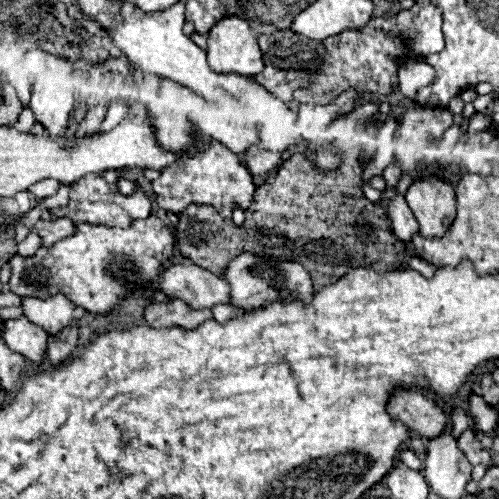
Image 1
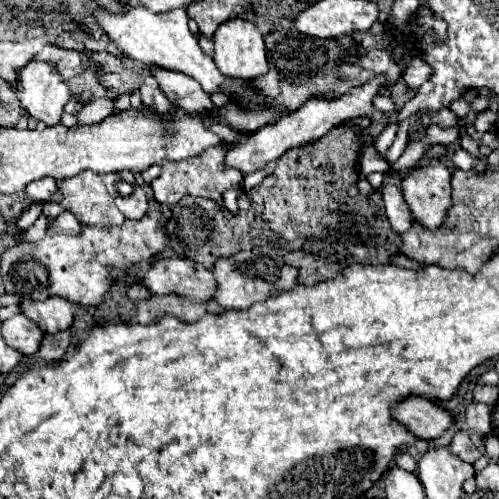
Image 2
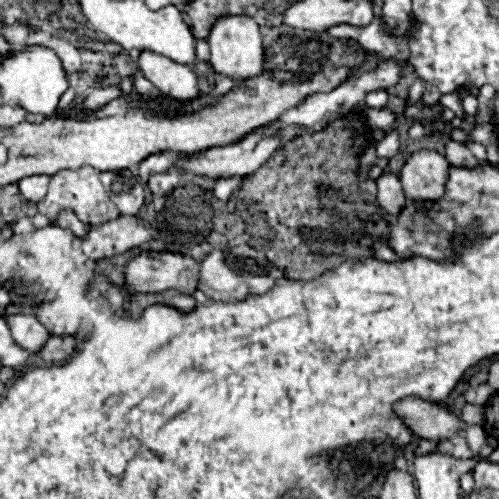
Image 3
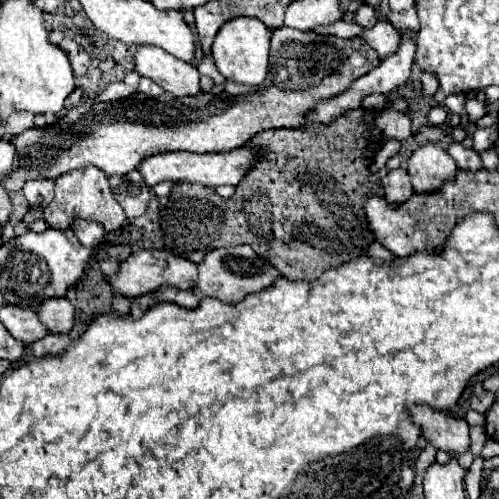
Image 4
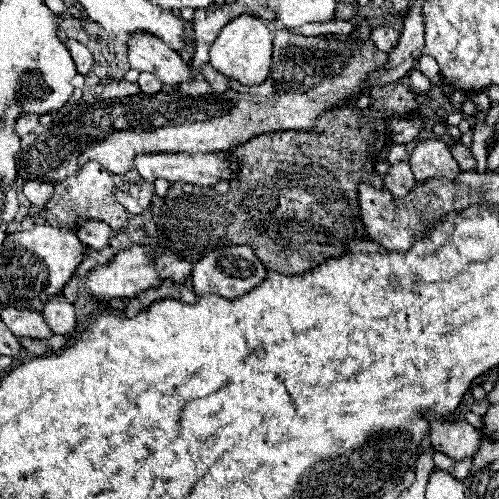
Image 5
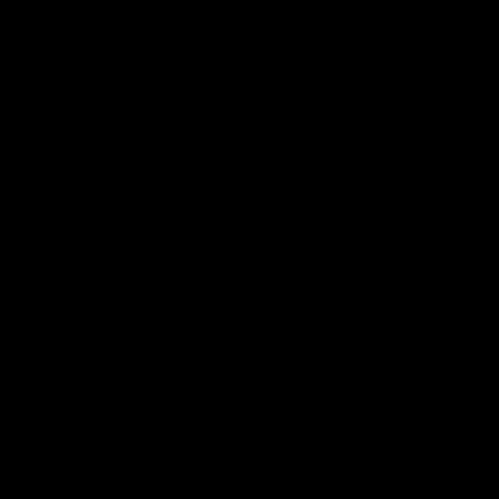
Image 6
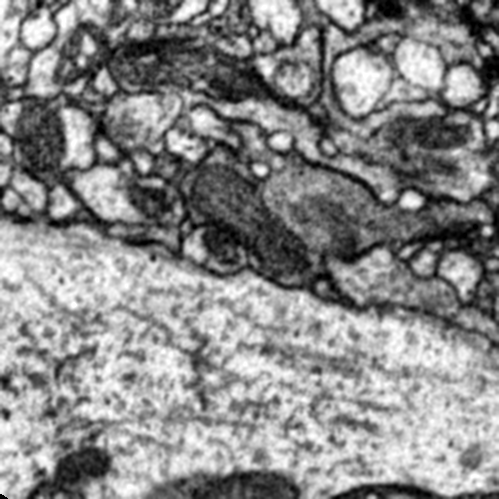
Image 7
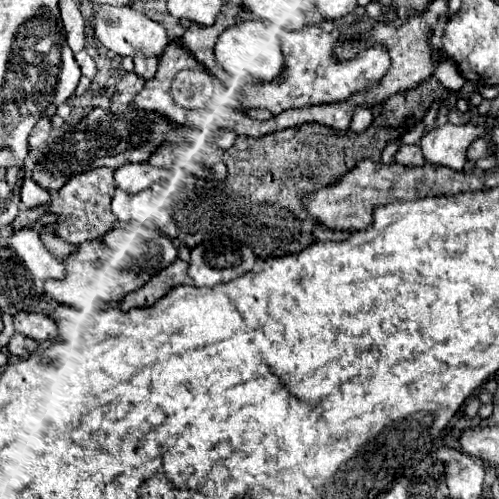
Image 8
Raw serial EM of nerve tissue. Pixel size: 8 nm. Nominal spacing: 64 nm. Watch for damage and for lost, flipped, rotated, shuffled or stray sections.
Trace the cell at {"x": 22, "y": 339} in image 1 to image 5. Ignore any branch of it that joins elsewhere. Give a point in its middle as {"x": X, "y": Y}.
{"x": 25, "y": 324}

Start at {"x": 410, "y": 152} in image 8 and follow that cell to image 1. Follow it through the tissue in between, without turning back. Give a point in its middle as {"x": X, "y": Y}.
{"x": 405, "y": 225}

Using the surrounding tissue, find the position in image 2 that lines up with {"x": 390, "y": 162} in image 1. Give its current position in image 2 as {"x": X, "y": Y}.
{"x": 385, "y": 163}

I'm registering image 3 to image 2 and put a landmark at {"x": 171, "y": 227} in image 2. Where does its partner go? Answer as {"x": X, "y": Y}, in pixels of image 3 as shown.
{"x": 166, "y": 224}

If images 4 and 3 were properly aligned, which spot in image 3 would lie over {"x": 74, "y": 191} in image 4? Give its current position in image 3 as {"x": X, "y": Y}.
{"x": 69, "y": 188}

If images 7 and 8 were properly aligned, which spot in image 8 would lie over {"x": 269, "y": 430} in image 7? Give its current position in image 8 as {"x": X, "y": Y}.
{"x": 368, "y": 384}

